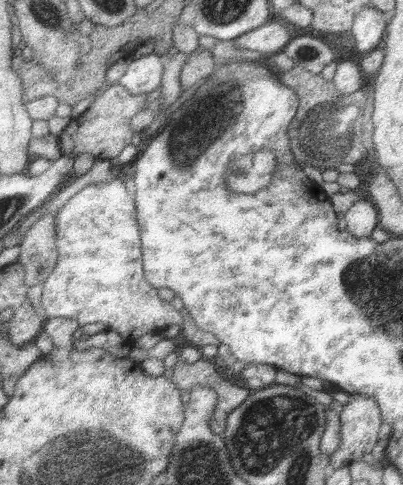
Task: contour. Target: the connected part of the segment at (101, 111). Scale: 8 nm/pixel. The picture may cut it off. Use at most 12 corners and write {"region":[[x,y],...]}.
{"region":[[106,88],[60,134],[62,156],[116,158],[146,96]]}

